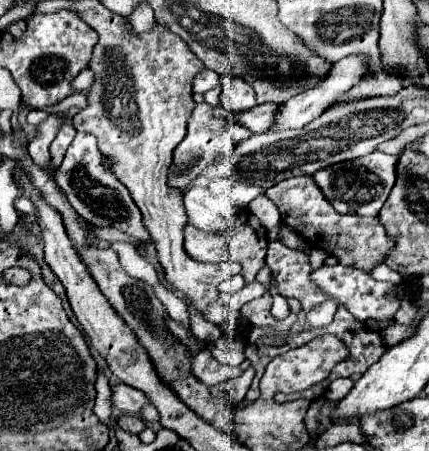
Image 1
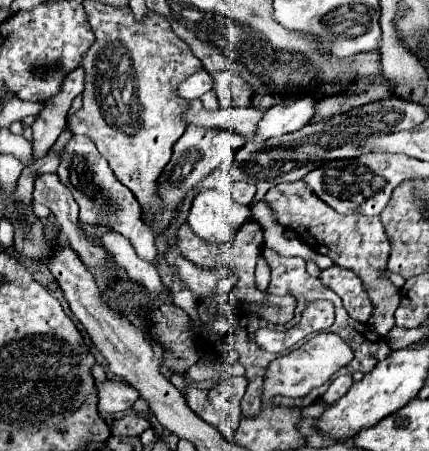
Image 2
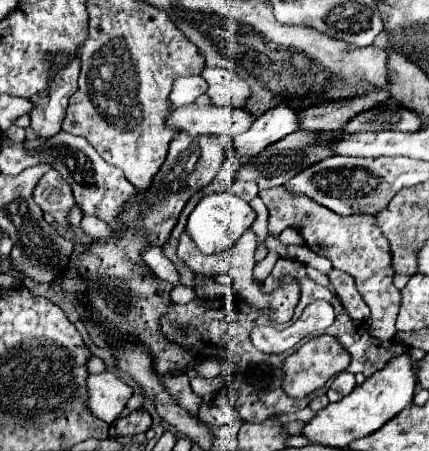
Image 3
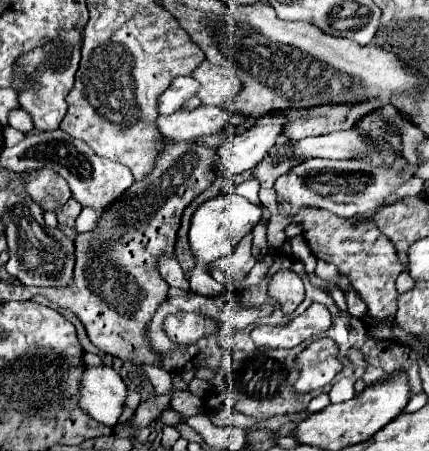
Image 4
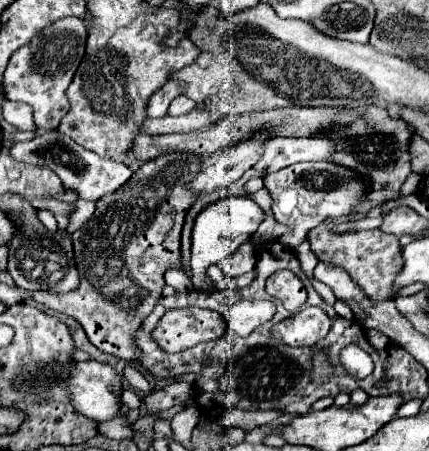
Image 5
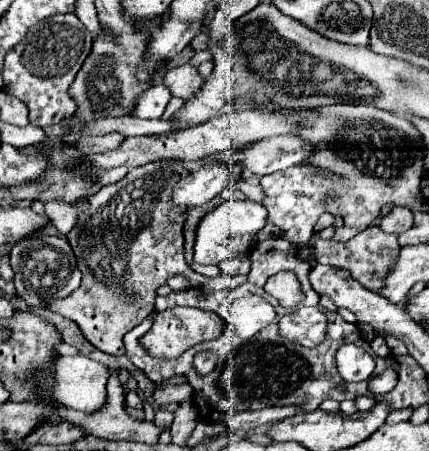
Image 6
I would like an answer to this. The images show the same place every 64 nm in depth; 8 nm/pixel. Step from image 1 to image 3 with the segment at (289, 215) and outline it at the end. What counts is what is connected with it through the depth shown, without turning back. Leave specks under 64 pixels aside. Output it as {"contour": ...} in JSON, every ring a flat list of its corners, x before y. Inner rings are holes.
{"contour":[[282,186,262,190,260,198,270,210,268,234,280,236,284,228,296,228,312,252,326,256,334,264,336,270,348,272,354,278,358,292,362,294,364,302,368,304,372,312,368,320,370,334,382,340,392,340,396,334,394,322,400,308,400,290,392,284,392,278,396,272,392,272,390,242,384,238,384,234,376,226,374,216,354,214,342,218,342,216,336,216,332,210,322,208,314,200,308,200,306,196,298,198,298,196,292,196,290,192,284,192]]}

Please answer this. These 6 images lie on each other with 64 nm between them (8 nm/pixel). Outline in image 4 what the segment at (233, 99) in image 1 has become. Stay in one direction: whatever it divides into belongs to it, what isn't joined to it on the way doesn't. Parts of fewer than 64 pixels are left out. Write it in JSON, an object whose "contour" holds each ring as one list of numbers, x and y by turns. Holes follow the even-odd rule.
{"contour":[[204,60,190,76,200,82,196,96,206,106,220,106,228,98,238,96,238,92,242,90,238,76,230,68,212,64,208,60]]}

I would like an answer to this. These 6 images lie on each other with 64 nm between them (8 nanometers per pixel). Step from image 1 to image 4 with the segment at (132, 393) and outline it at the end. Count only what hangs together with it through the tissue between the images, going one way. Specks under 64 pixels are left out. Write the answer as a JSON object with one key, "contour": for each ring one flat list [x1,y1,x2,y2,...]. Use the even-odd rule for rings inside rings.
{"contour":[[84,366,80,378,78,406,94,420,114,428,122,414,126,386,120,374,110,366]]}

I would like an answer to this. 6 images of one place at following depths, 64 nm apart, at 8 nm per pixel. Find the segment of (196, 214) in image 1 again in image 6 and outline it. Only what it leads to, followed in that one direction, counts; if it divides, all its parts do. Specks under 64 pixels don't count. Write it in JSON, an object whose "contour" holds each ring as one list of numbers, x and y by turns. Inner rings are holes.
{"contour":[[230,200,220,204,216,210,204,216,196,232,196,246,194,246,194,260,200,264,220,264,226,258,236,256,238,252,246,252,252,238,266,226,268,210,250,200]]}

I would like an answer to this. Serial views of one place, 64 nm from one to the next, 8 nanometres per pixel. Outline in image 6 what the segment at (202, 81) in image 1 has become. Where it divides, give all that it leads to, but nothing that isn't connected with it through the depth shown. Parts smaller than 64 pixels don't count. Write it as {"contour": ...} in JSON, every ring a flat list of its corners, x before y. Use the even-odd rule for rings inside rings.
{"contour":[[162,82,152,84,148,90,144,90,138,98,136,104,130,110,130,116,136,118,160,118,164,114,164,108,168,104,168,100,172,98,172,94,168,92,168,88,162,86]]}

